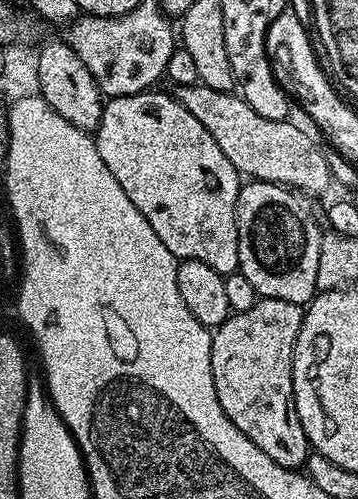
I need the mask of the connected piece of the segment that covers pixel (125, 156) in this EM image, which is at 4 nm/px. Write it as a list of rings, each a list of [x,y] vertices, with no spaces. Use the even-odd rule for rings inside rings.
[[[147,90],[131,96],[115,96],[107,99],[102,106],[102,117],[94,136],[94,146],[100,154],[100,158],[104,158],[104,166],[108,166],[108,170],[112,170],[112,178],[116,178],[116,182],[122,187],[124,194],[128,194],[132,206],[136,206],[136,210],[140,214],[144,214],[148,226],[152,226],[152,230],[156,230],[156,238],[160,238],[160,242],[164,242],[164,246],[168,246],[171,254],[177,256],[179,261],[204,262],[208,266],[212,266],[212,270],[216,270],[220,275],[228,277],[238,271],[238,259],[240,258],[240,250],[238,249],[240,173],[234,169],[232,162],[228,162],[228,158],[224,158],[224,150],[220,150],[220,146],[216,146],[216,138],[212,138],[212,134],[208,134],[208,130],[204,130],[204,126],[200,126],[200,122],[196,122],[196,118],[192,118],[192,114],[188,114],[188,110],[184,110],[181,102],[175,100],[169,91],[158,91]]]

